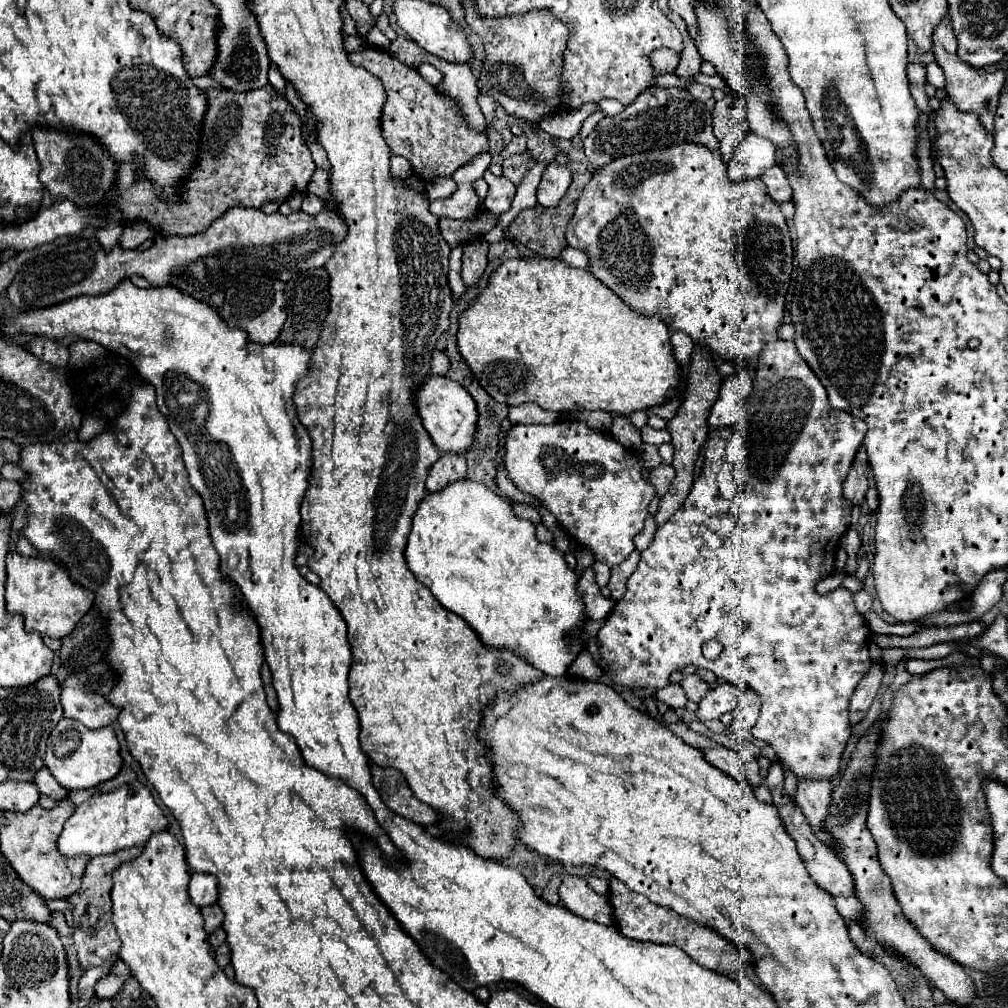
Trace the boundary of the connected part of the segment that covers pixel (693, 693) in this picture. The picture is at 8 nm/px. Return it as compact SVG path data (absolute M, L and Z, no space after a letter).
M696 673L694 675L684 675L682 681L680 681L680 685L686 691L686 697L690 701L696 701L696 703L700 703L700 699L708 693L708 685Z

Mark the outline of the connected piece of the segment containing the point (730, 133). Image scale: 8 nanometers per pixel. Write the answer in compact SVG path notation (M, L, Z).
M726 95L722 101L716 101L712 111L714 135L720 141L722 161L730 161L736 145L748 133L748 117L746 117L746 101L742 95Z

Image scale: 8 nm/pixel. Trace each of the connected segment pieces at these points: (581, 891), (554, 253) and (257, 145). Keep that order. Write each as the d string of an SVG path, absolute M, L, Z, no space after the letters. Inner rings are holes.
M564 877L560 885L560 899L564 907L570 909L578 917L584 917L602 925L614 925L612 905L608 897L598 895L580 877Z
M560 151L558 157L556 157L562 165L568 165L572 169L572 185L568 187L566 195L560 199L560 203L556 207L542 207L542 205L534 205L530 209L524 209L516 215L516 219L508 225L504 237L508 241L516 241L516 243L522 243L524 247L528 247L530 251L534 251L536 255L540 257L548 257L548 259L558 259L560 253L566 249L566 239L564 239L564 231L566 231L566 225L568 221L572 219L572 213L576 209L576 201L584 189L584 185L592 179L592 173L588 171L586 165L582 163L574 163L574 161L568 161L568 157Z
M270 85L248 91L248 93L236 93L226 89L206 89L208 95L208 113L204 119L204 135L202 135L202 147L200 147L200 161L190 175L190 181L184 187L180 205L174 203L162 203L152 183L146 179L134 181L126 191L120 193L120 209L124 213L126 221L142 219L146 221L156 233L176 233L176 235L196 235L202 233L222 217L230 207L262 207L266 201L286 201L286 197L292 191L304 191L308 187L308 181L314 173L314 161L300 137L300 119L294 113L294 107L278 95Z

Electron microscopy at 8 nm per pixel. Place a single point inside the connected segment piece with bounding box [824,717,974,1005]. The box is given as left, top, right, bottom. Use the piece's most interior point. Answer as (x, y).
(884, 921)

